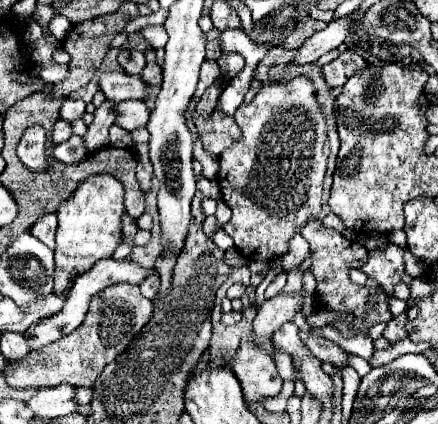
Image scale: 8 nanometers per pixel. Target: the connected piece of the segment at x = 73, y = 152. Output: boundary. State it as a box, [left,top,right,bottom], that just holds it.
[52,136,88,164]

